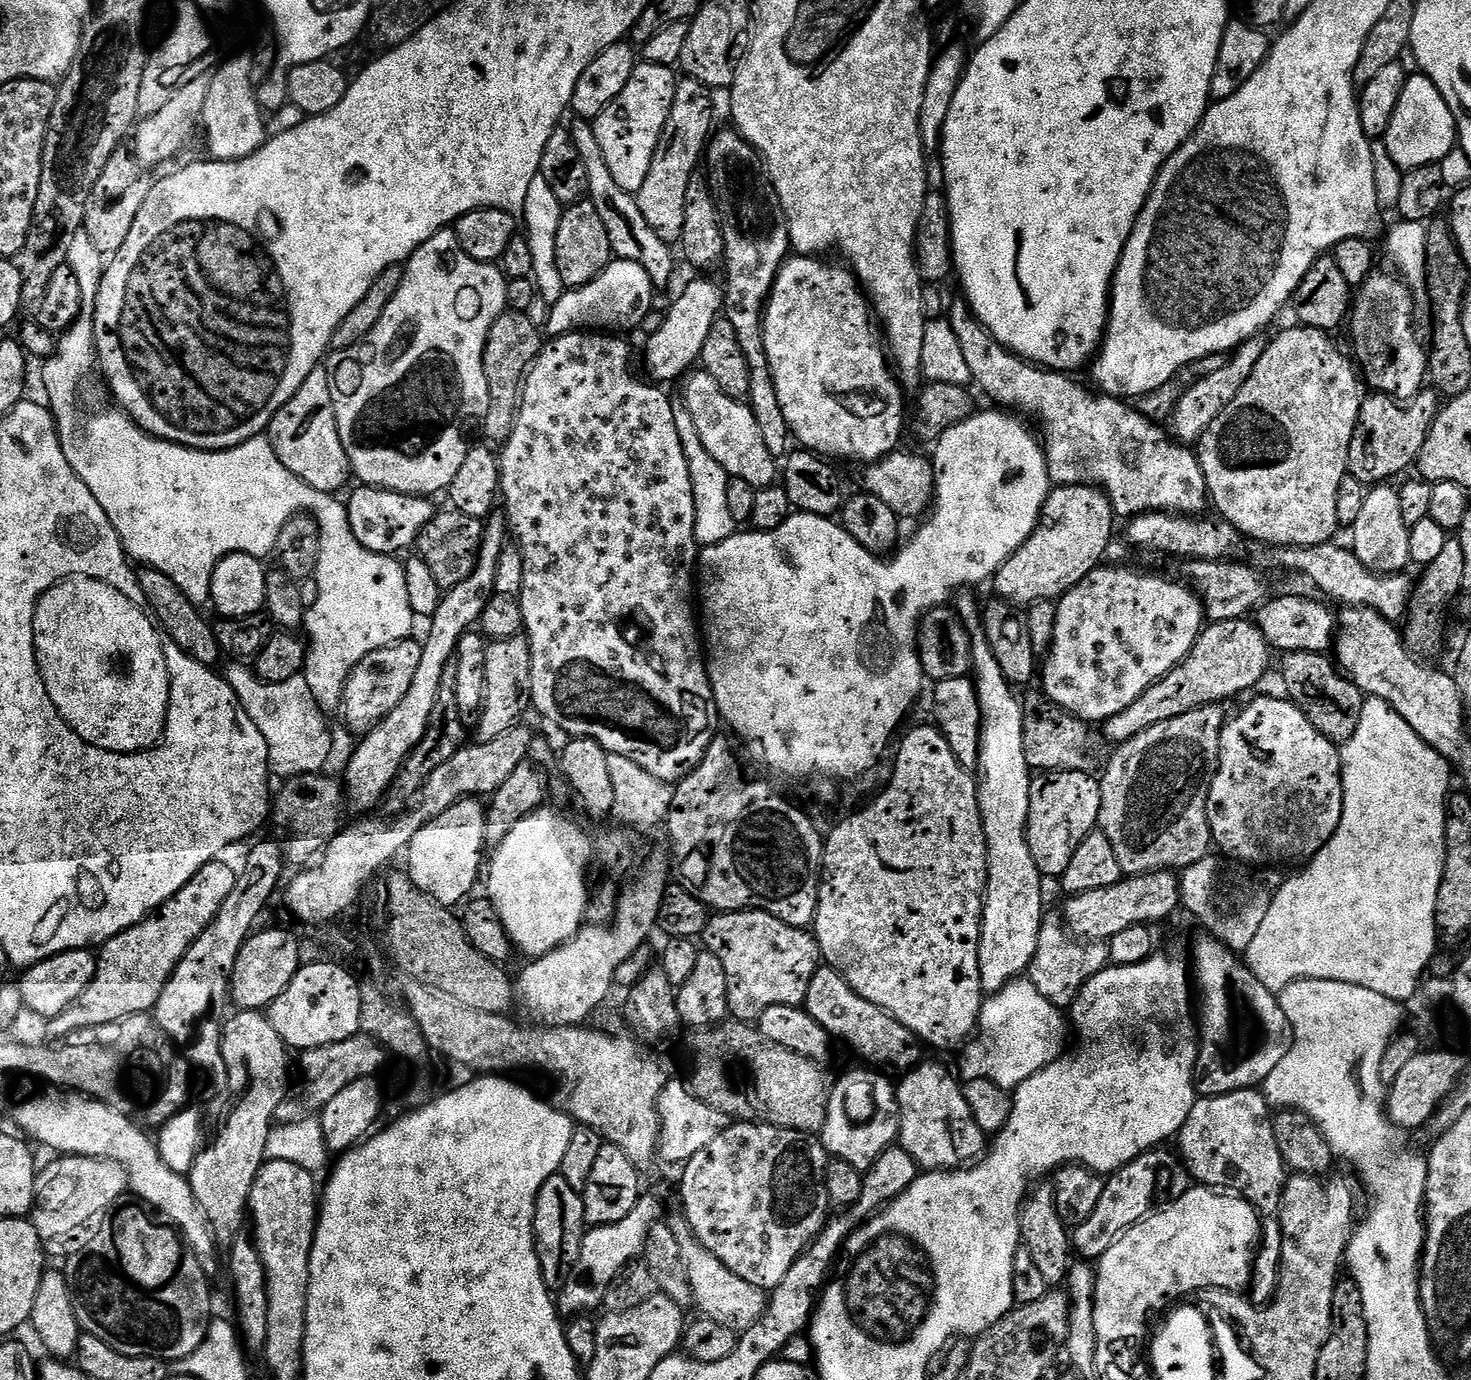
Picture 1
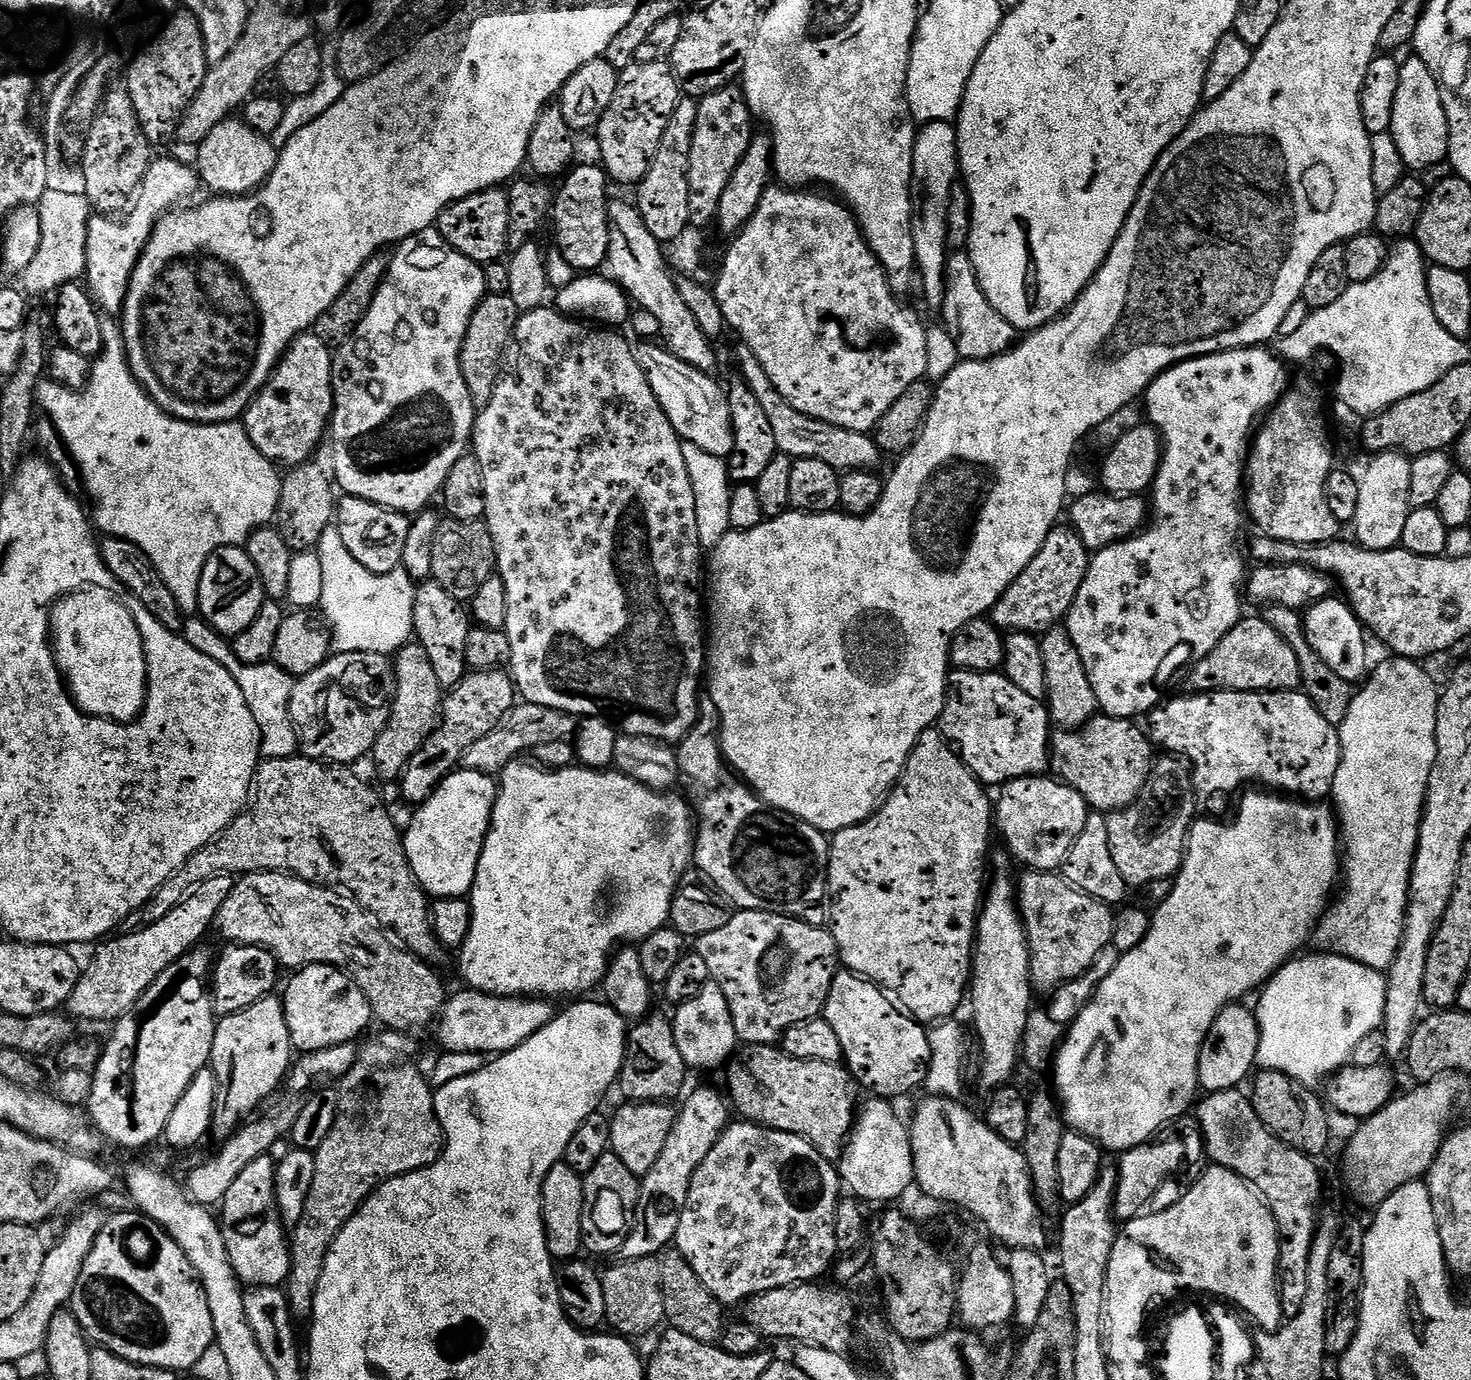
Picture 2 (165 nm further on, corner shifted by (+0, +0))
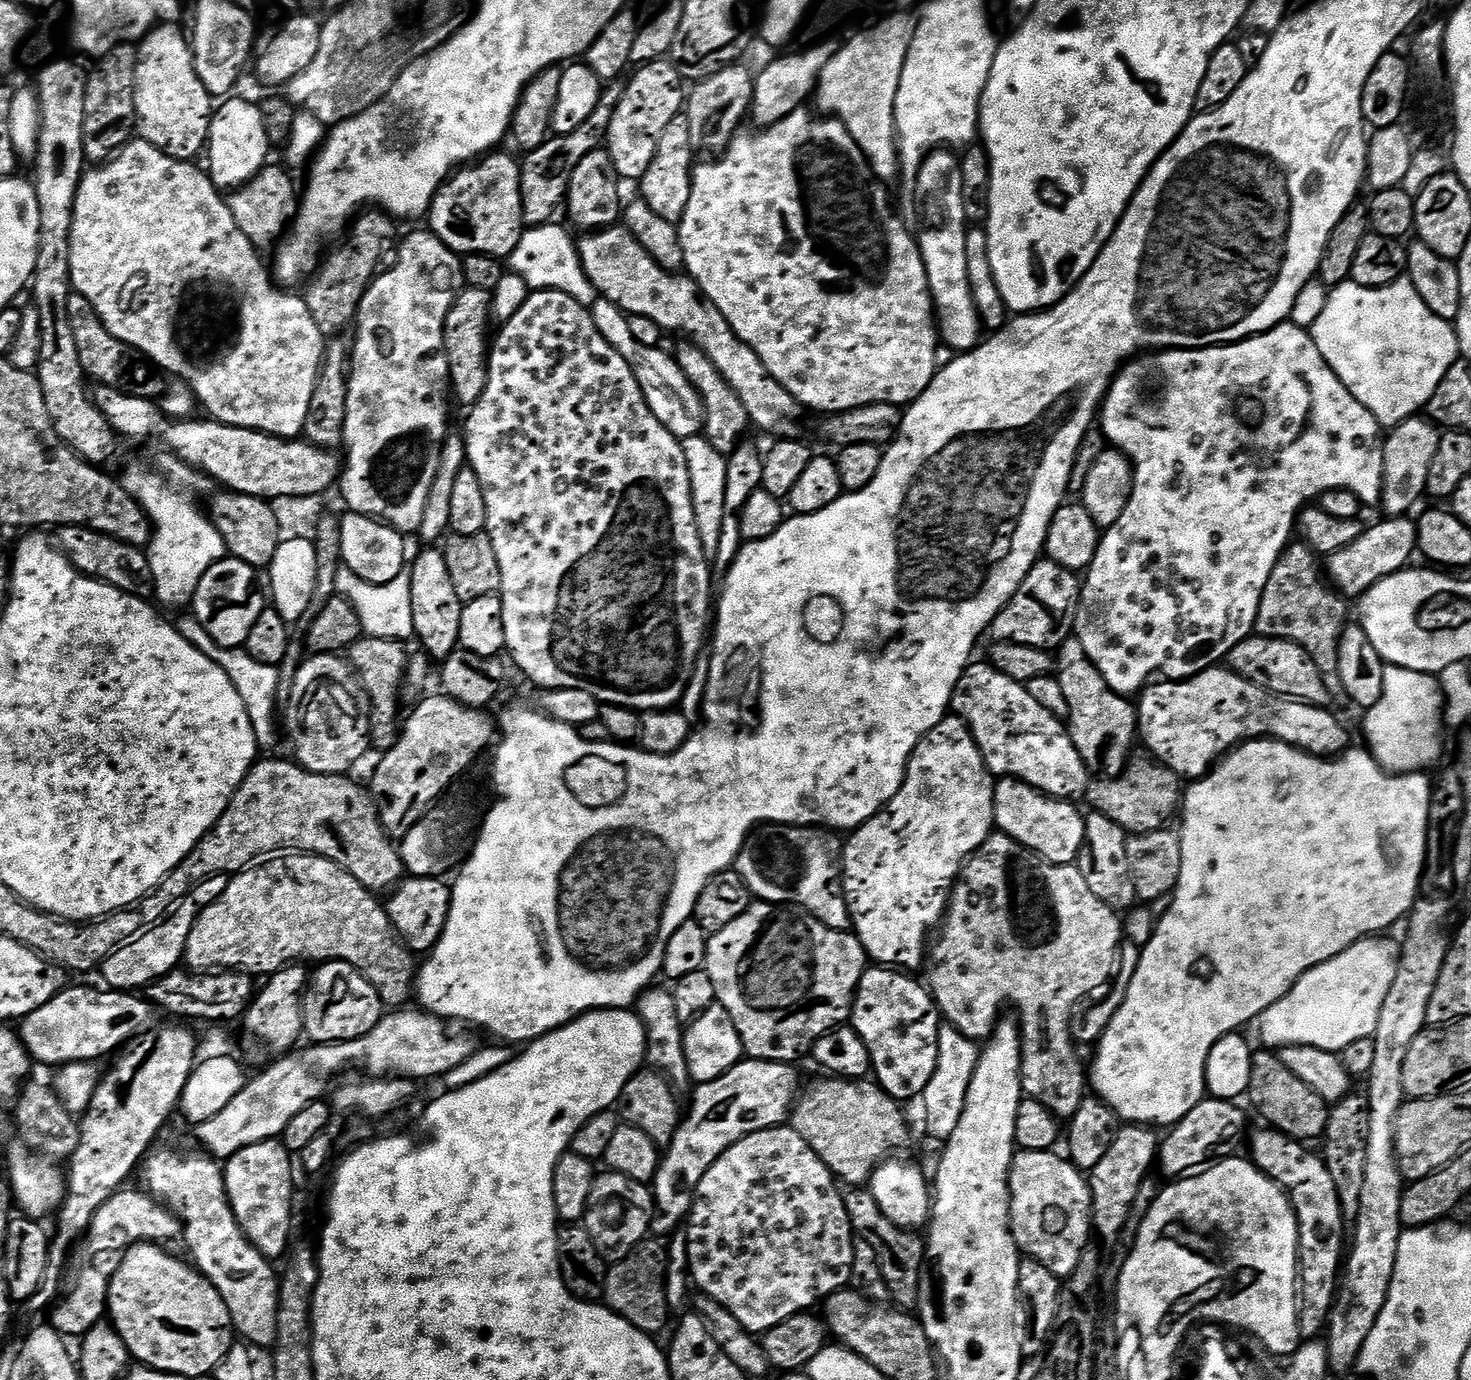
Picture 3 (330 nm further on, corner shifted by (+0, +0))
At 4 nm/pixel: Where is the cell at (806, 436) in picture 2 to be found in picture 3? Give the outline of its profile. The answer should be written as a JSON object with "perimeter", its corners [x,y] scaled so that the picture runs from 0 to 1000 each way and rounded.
{"perimeter":[[[424,164],[402,167],[395,171],[397,171],[395,174],[394,172],[393,174],[395,193],[397,194],[398,201],[400,202],[410,217],[417,219],[417,222],[420,222],[421,225],[427,229],[442,230],[442,233],[445,233],[452,241],[460,241],[468,246],[466,247],[468,247],[471,251],[476,253],[481,261],[485,264],[488,271],[497,280],[499,286],[502,286],[509,305],[513,309],[515,307],[518,312],[525,313],[525,317],[528,317],[541,317],[545,315],[544,307],[540,302],[535,301],[530,296],[524,296],[522,293],[522,287],[532,288],[534,286],[533,280],[525,272],[523,272],[521,265],[518,265],[515,257],[513,257],[513,254],[505,249],[499,242],[499,239],[495,236],[494,230],[491,230],[491,228],[487,222],[479,216],[479,212],[470,204],[470,200],[467,199],[458,199],[458,198],[453,197],[452,194],[447,193],[439,184],[436,178],[430,172],[430,169]]]}

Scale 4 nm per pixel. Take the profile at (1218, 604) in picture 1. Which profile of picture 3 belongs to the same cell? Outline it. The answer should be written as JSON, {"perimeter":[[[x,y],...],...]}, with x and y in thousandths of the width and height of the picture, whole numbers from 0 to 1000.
{"perimeter":[[[956,373],[938,375],[936,380],[931,379],[918,396],[903,402],[901,417],[909,429],[916,433],[924,433],[939,419],[954,414],[961,408],[960,402],[962,404],[963,400],[962,376]]]}

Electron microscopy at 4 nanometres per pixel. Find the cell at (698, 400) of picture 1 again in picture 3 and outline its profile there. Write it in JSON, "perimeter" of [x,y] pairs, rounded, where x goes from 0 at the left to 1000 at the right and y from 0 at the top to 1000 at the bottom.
{"perimeter":[[[406,217],[401,225],[402,233],[407,236],[409,245],[412,245],[412,248],[415,248],[415,251],[417,251],[417,254],[420,254],[420,257],[423,257],[423,259],[426,259],[426,262],[431,268],[438,291],[441,292],[447,306],[450,306],[450,309],[453,309],[453,312],[455,312],[461,317],[474,315],[479,309],[478,293],[466,271],[464,271],[464,268],[460,264],[459,260],[455,256],[453,258],[451,251],[440,252],[432,248],[428,242],[427,229],[420,222],[417,222],[417,219]]]}

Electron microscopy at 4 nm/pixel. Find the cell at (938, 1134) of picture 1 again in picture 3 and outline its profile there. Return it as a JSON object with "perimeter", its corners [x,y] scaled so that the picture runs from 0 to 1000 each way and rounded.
{"perimeter":[[[695,833],[691,834],[691,837],[689,838],[688,839],[688,844],[687,845],[686,848],[685,848],[685,871],[686,871],[686,877],[685,877],[685,880],[687,882],[687,889],[688,891],[688,896],[689,897],[689,900],[691,901],[691,904],[693,905],[694,908],[695,908],[695,909],[697,911],[701,912],[702,913],[706,913],[707,916],[708,917],[711,917],[712,919],[713,919],[714,920],[714,922],[716,922],[716,923],[719,925],[719,926],[725,926],[727,925],[729,924],[729,922],[730,921],[730,920],[731,920],[731,918],[733,917],[733,914],[734,914],[734,909],[736,908],[738,907],[738,906],[740,904],[740,901],[740,893],[740,893],[740,896],[741,896],[741,892],[742,890],[742,863],[741,863],[741,862],[740,861],[740,856],[738,854],[738,850],[736,849],[735,849],[735,847],[734,846],[731,846],[728,842],[728,841],[724,839],[723,837],[721,838],[717,838],[719,836],[717,834],[713,833],[712,835],[697,835]]]}

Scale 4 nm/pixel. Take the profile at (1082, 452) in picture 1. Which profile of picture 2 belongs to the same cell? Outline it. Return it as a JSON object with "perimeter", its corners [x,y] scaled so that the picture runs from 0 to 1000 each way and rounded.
{"perimeter":[[[648,182],[643,190],[640,228],[642,232],[641,234],[649,239],[653,262],[672,261],[674,258],[681,257],[691,249],[692,238],[684,233],[684,230],[681,230],[676,222],[673,222],[673,216],[670,216],[665,204],[662,190],[658,186],[657,182]]]}

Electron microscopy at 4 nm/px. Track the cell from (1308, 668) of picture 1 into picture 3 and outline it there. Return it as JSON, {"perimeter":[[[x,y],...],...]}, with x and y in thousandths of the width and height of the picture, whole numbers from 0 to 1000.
{"perimeter":[[[886,393],[876,393],[858,428],[853,460],[880,464],[891,474],[893,483],[901,491],[905,491],[908,487],[911,459],[917,449],[914,437],[914,433],[901,420],[895,401]]]}

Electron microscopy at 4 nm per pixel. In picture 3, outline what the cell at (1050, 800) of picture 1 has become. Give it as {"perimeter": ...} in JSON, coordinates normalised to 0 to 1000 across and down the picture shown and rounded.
{"perimeter":[[[680,564],[676,568],[676,593],[676,599],[682,605],[687,607],[698,614],[700,617],[704,618],[708,624],[714,626],[731,626],[736,613],[737,612],[737,593],[738,589],[731,586],[731,582],[725,580],[719,580],[717,577],[711,577],[709,574],[697,568],[695,565]]]}

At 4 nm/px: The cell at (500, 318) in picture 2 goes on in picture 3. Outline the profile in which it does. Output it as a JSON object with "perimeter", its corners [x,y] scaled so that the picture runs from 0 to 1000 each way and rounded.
{"perimeter":[[[317,207],[313,209],[302,234],[302,259],[305,260],[305,278],[309,292],[311,290],[316,294],[324,293],[328,288],[328,283],[330,283],[333,254],[332,234],[335,232],[334,212]]]}

